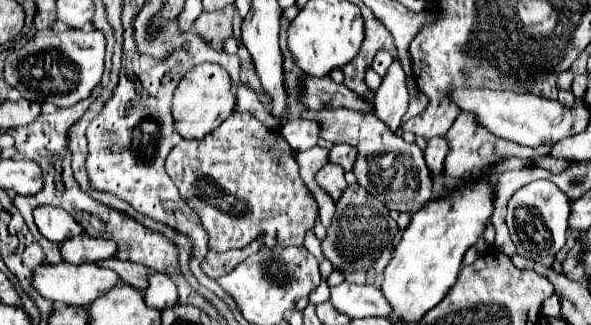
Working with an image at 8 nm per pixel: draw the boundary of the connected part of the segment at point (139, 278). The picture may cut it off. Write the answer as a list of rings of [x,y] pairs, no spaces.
[[[108,258],[108,260],[100,260],[96,262],[98,266],[104,266],[104,268],[110,268],[114,270],[126,284],[130,284],[132,288],[144,292],[144,288],[148,288],[148,268],[140,266],[140,264],[132,264],[132,262],[120,262],[120,260],[114,260],[114,258]]]

